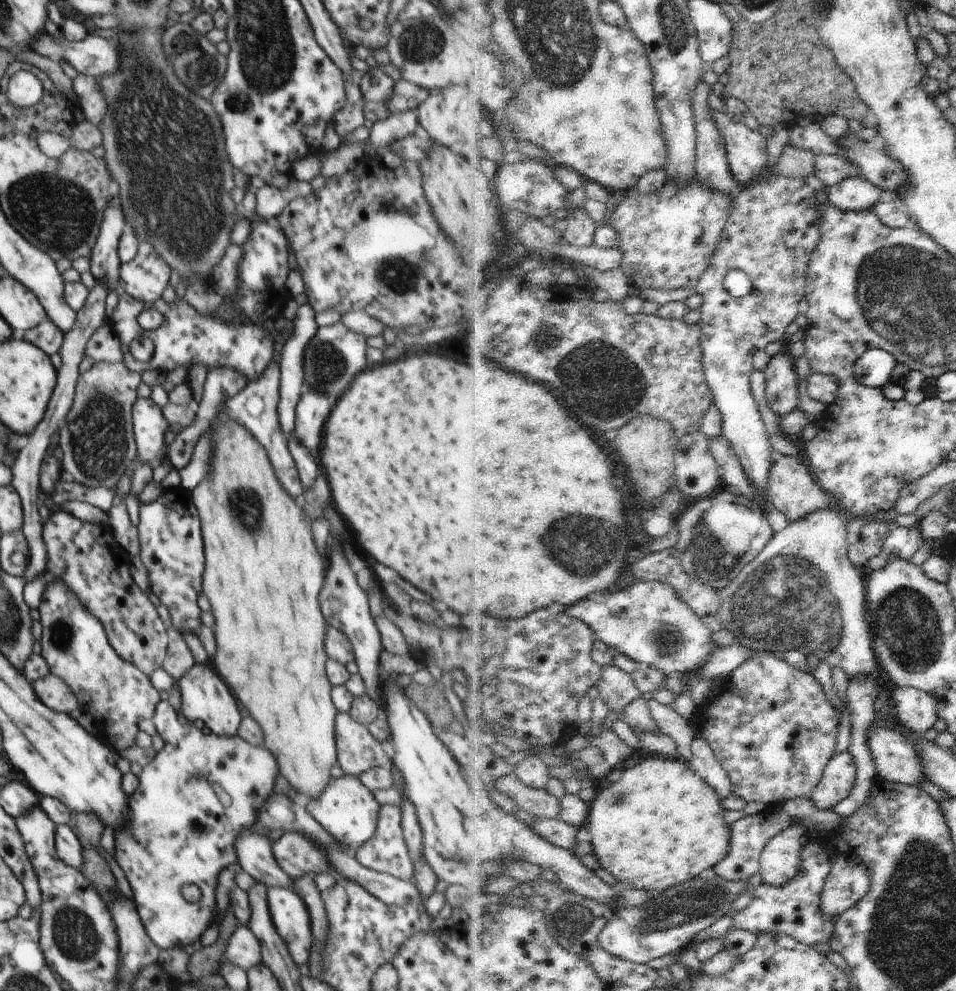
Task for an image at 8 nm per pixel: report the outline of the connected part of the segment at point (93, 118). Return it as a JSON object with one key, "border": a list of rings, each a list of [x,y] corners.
{"border":[[[77,73],[73,78],[73,90],[77,93],[79,98],[77,104],[80,104],[85,118],[91,123],[96,123],[102,130],[101,120],[106,112],[107,105],[95,77]]]}

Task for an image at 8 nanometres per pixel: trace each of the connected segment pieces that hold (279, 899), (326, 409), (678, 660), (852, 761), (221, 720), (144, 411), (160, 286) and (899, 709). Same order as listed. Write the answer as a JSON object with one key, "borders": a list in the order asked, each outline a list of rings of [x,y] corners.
{"borders":[[[[267,887],[267,903],[276,932],[284,939],[294,962],[298,966],[306,963],[314,940],[306,903],[296,891],[282,887]]],[[[304,391],[296,406],[296,436],[314,454],[322,444],[322,430],[332,406],[322,394]]],[[[640,581],[628,589],[606,596],[605,602],[594,602],[586,599],[568,608],[566,613],[587,622],[596,632],[598,640],[612,646],[618,653],[639,662],[646,663],[663,670],[668,677],[688,674],[702,669],[709,663],[709,659],[720,648],[714,643],[714,630],[708,626],[708,620],[702,618],[688,601],[682,598],[681,592],[670,583],[660,581]]],[[[850,751],[835,756],[811,797],[824,810],[836,808],[855,789],[858,773],[857,758]]],[[[195,663],[195,665],[181,676],[177,681],[178,690],[181,692],[182,710],[181,717],[184,721],[196,722],[206,725],[211,732],[222,736],[234,736],[238,724],[242,720],[238,704],[230,694],[228,686],[222,678],[208,666]]],[[[151,398],[137,399],[132,418],[138,460],[153,467],[160,464],[167,458],[165,432],[169,428],[162,409]]],[[[139,243],[136,256],[120,265],[117,286],[136,300],[151,303],[161,298],[168,286],[170,271],[170,266],[150,243]]],[[[898,687],[893,695],[896,716],[908,729],[928,732],[938,720],[939,708],[930,692],[914,687]]]]}

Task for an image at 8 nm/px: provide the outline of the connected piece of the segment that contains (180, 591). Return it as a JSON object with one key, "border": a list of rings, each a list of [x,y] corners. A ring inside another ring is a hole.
{"border":[[[180,488],[167,489],[157,500],[139,506],[139,518],[140,558],[148,570],[152,590],[160,599],[164,615],[171,619],[176,630],[196,635],[203,624],[197,600],[203,592],[205,554],[201,520],[191,493]]]}

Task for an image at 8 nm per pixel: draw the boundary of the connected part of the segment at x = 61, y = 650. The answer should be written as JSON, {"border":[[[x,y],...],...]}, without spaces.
{"border":[[[46,574],[45,578],[46,588],[35,611],[35,616],[41,624],[41,655],[47,660],[50,672],[66,681],[77,698],[88,700],[90,696],[92,700],[90,714],[106,724],[104,732],[108,732],[106,736],[110,742],[109,746],[118,752],[131,747],[135,744],[135,736],[141,729],[141,723],[144,720],[152,720],[155,708],[161,701],[159,691],[152,685],[149,676],[118,656],[108,640],[104,625],[82,604],[78,595],[71,591],[62,579],[56,580],[50,574]]]}

